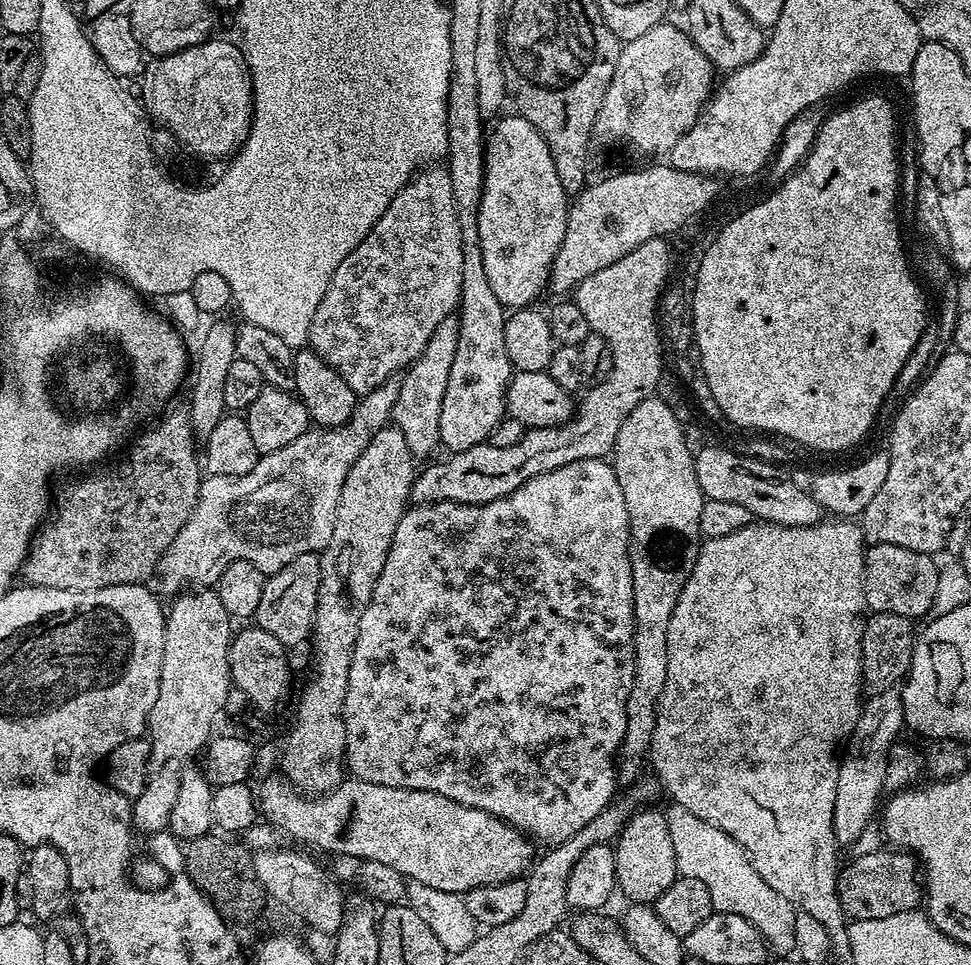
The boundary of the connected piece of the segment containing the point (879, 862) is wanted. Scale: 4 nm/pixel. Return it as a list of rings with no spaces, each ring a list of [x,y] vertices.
[[[881,848],[870,854],[854,856],[851,861],[839,869],[837,884],[841,908],[849,919],[888,918],[892,914],[915,911],[921,905],[923,885],[913,853]]]

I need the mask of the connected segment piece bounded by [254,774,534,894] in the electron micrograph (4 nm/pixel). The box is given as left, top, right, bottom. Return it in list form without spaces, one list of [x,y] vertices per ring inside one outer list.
[[[275,775],[268,776],[260,785],[255,785],[255,799],[259,815],[287,839],[289,836],[300,844],[321,848],[322,851],[332,852],[331,854],[336,856],[353,855],[354,858],[372,859],[374,862],[382,862],[383,865],[394,866],[398,874],[408,880],[422,882],[422,886],[434,886],[434,890],[463,894],[478,886],[523,877],[534,863],[533,841],[519,828],[507,824],[497,816],[491,816],[486,810],[459,804],[457,800],[451,800],[442,794],[378,786],[374,782],[345,778],[329,792],[305,798],[283,775]]]

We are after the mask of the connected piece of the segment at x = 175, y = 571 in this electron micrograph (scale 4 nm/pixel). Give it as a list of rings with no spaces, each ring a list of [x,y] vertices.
[[[393,378],[374,391],[363,393],[356,401],[354,414],[345,424],[302,433],[294,438],[294,442],[290,442],[290,446],[261,455],[250,474],[205,475],[200,481],[200,497],[186,526],[178,530],[178,538],[170,542],[166,554],[162,554],[160,559],[160,588],[168,598],[193,586],[215,586],[222,570],[226,570],[230,562],[254,562],[258,570],[271,574],[282,570],[286,562],[294,562],[298,554],[323,552],[330,542],[330,534],[334,534],[334,518],[338,510],[338,494],[342,494],[342,482],[346,482],[350,466],[354,466],[358,454],[366,450],[366,442],[370,442],[376,431],[391,421],[391,408],[398,398],[399,386],[400,380]]]

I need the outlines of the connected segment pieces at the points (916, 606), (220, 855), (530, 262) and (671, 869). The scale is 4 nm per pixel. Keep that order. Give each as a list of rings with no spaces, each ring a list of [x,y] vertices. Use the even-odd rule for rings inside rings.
[[[874,545],[864,553],[864,597],[873,613],[889,612],[909,618],[928,616],[938,592],[938,570],[927,552],[915,552],[903,546]]]
[[[209,834],[187,841],[183,845],[184,872],[192,879],[194,886],[198,886],[211,900],[225,920],[233,925],[248,924],[259,918],[266,893],[256,877],[249,849],[243,843],[231,844],[228,840],[231,839],[220,834]]]
[[[519,114],[512,116],[501,115],[492,125],[486,136],[486,145],[484,147],[484,188],[481,194],[481,206],[478,210],[478,238],[480,239],[480,249],[482,250],[482,266],[486,266],[486,282],[490,282],[490,290],[498,294],[498,302],[504,304],[505,309],[515,310],[518,308],[527,308],[535,305],[536,299],[548,288],[548,274],[558,254],[558,246],[562,246],[562,238],[566,234],[566,222],[568,221],[568,210],[570,207],[570,197],[568,193],[562,190],[562,182],[558,182],[558,170],[554,170],[554,158],[550,158],[550,146],[534,130],[534,126],[526,117]]]
[[[642,808],[634,812],[624,824],[614,842],[616,883],[629,901],[651,905],[675,882],[678,875],[674,847],[665,813],[655,808]]]

